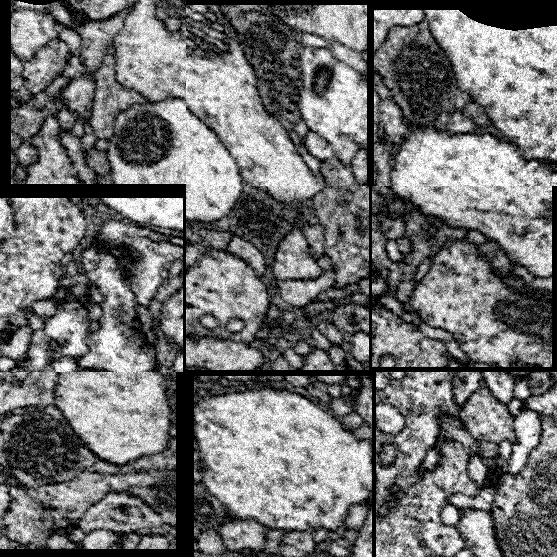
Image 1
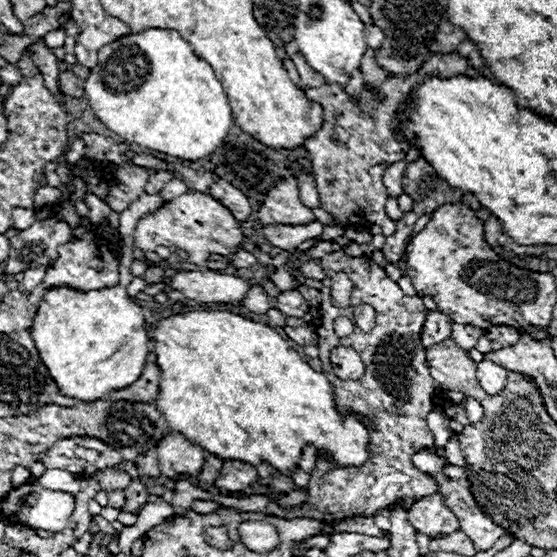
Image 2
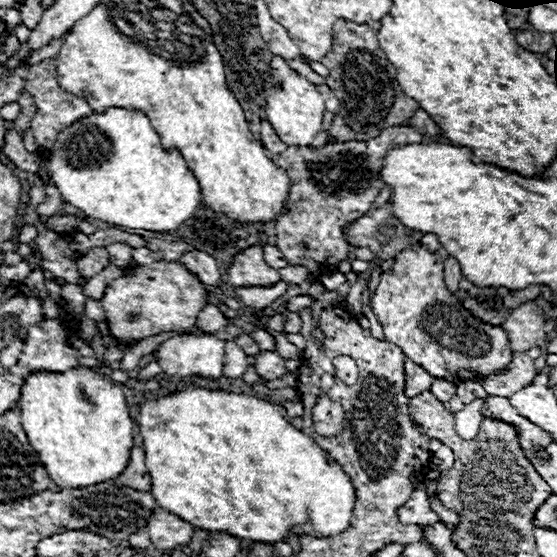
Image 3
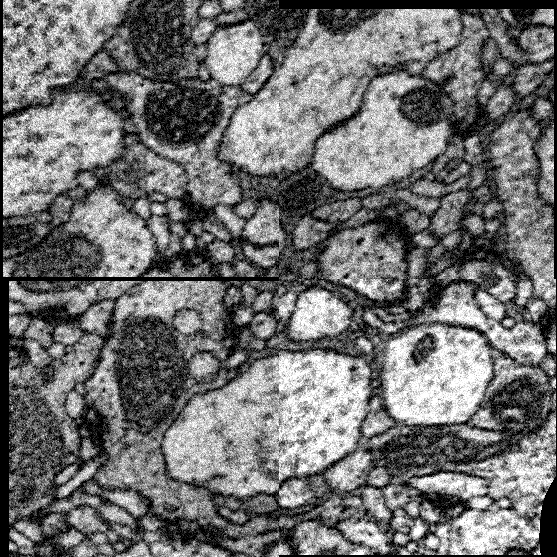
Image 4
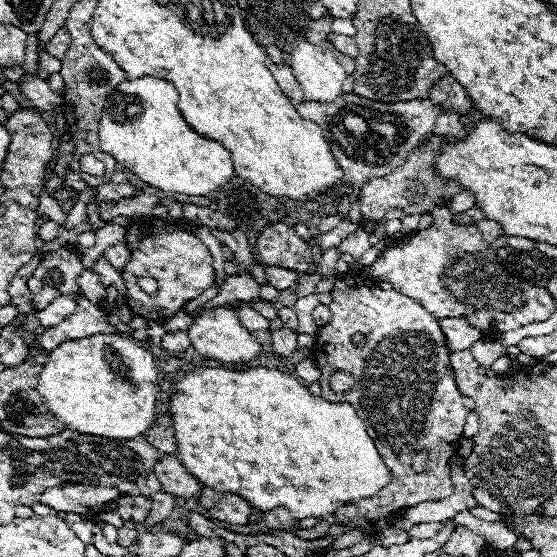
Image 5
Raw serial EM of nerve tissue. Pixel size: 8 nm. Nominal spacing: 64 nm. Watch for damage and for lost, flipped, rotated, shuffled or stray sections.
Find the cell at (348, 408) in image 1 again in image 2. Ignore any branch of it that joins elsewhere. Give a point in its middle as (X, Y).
(306, 335)

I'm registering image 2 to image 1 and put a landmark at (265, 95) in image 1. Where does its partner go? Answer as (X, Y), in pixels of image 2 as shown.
(255, 20)

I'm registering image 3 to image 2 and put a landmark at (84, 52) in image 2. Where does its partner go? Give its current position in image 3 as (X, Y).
(38, 128)

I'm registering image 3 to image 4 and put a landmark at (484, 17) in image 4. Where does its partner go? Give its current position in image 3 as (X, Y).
(35, 57)

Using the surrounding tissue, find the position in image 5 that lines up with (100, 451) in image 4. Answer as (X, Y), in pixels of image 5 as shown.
(443, 471)

